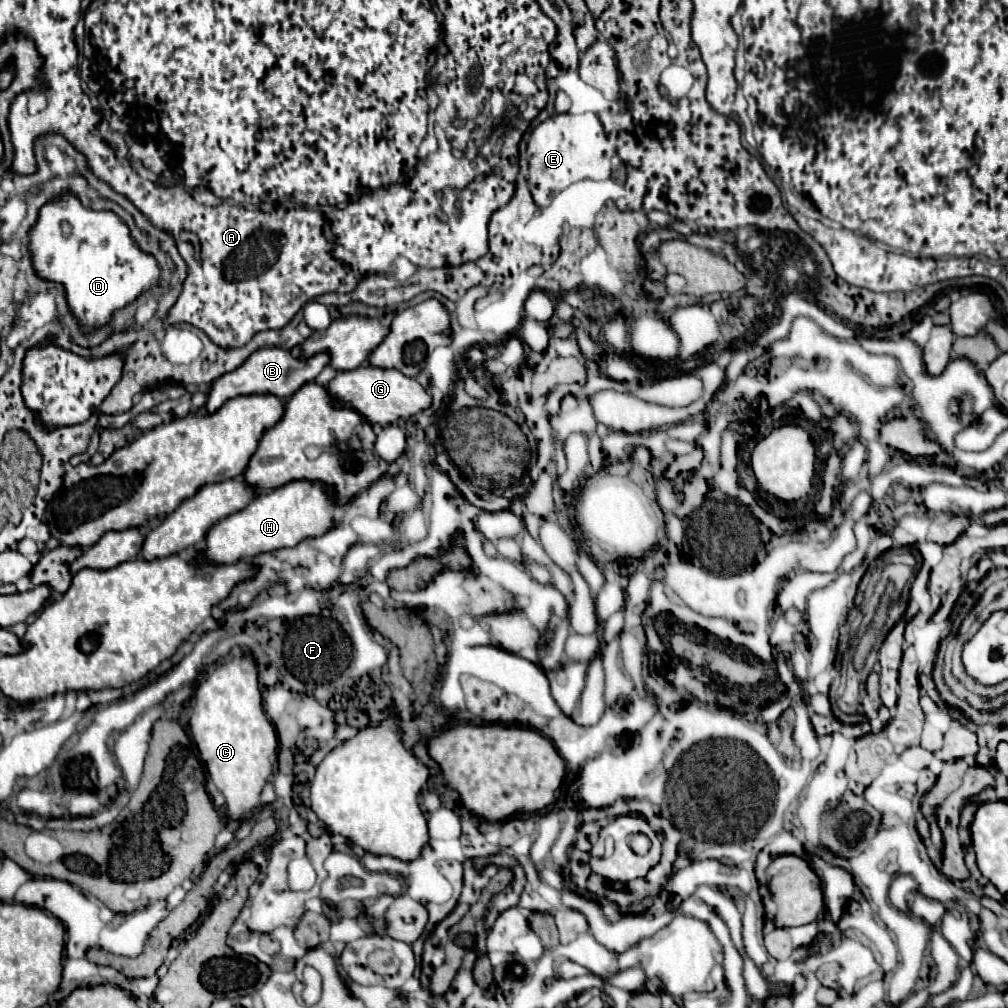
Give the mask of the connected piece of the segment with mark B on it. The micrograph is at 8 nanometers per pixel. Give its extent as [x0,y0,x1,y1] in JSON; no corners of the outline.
[207,348,329,412]

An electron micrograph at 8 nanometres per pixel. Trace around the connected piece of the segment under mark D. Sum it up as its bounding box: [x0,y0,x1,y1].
[29,192,161,334]

